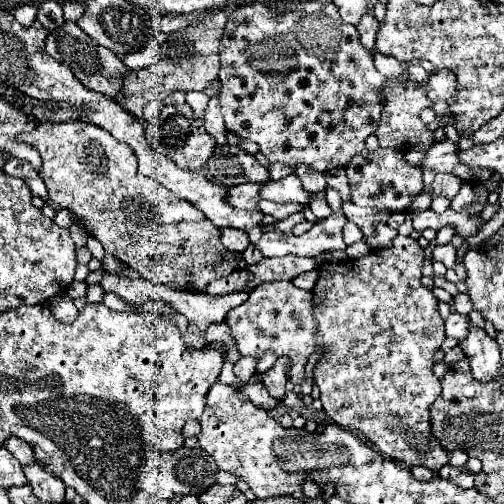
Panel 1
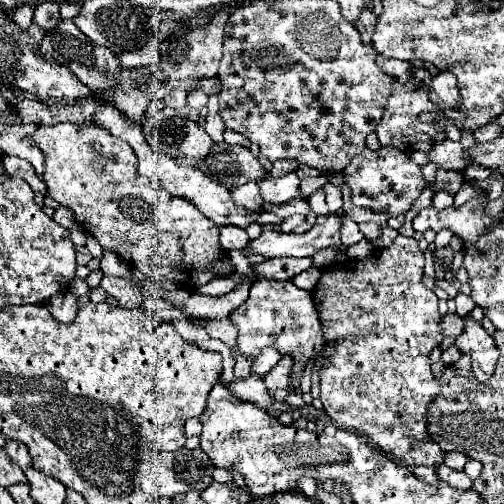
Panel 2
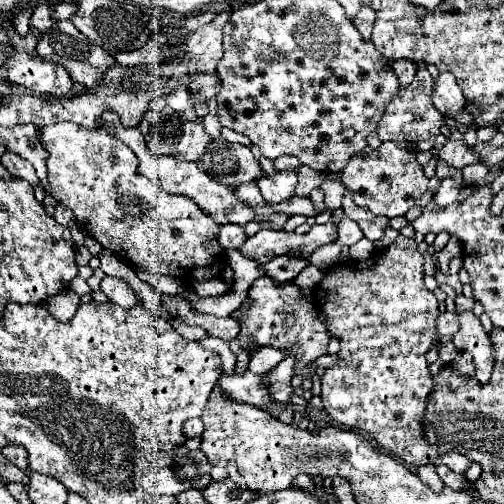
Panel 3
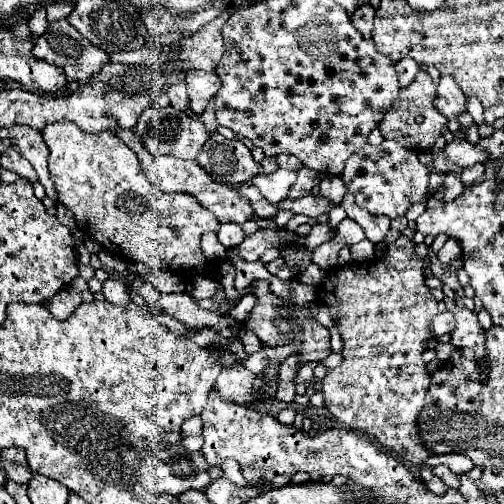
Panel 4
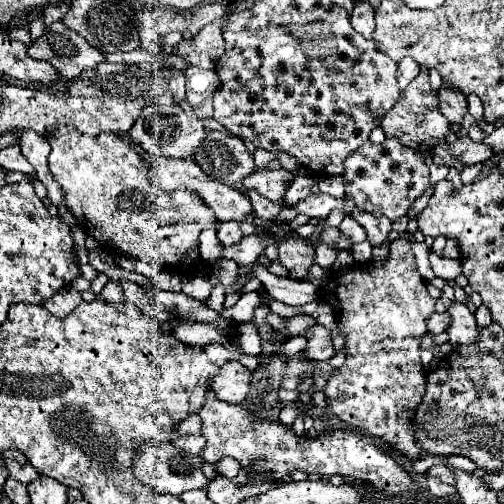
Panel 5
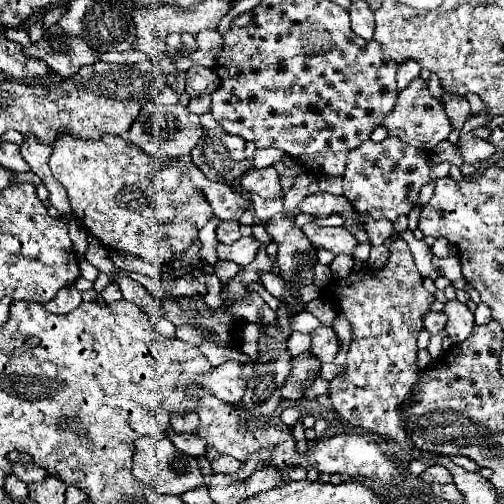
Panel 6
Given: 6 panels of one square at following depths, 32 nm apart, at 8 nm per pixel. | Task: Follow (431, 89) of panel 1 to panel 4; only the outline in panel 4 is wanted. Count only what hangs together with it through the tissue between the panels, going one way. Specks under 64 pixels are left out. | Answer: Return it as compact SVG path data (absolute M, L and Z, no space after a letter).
M446 74L440 76L434 106L446 118L456 118L458 114L462 114L466 110L466 96L460 92L460 88L456 86L452 76L446 76Z

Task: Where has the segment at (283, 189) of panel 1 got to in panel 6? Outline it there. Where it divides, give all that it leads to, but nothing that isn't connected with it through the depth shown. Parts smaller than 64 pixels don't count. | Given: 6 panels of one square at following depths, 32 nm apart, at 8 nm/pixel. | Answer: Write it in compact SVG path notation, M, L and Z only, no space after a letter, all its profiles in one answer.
M252 168L240 180L242 190L248 194L260 194L262 198L282 198L284 190L280 186L280 174L274 168Z

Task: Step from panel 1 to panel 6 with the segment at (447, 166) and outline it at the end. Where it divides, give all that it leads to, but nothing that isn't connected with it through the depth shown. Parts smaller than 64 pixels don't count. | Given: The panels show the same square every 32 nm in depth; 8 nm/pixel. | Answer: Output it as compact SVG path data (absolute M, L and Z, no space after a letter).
M472 132L462 134L460 140L456 142L456 148L460 150L464 162L468 162L468 164L474 164L474 162L480 162L480 160L488 160L496 152L496 148L490 142L474 138Z

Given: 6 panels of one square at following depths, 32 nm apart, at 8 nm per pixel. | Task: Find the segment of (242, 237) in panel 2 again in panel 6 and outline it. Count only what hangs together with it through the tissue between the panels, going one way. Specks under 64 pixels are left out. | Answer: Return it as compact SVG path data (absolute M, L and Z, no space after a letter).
M220 222L216 236L222 244L234 244L236 240L240 240L240 224L238 222Z

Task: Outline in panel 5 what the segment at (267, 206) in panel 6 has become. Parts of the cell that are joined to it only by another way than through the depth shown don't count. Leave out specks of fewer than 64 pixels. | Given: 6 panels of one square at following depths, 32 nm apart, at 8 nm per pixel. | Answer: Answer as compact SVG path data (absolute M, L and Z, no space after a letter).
M244 188L243 193L250 200L252 200L252 206L254 206L254 214L262 220L274 220L278 216L278 212L282 210L280 204L272 204L270 200L262 198L255 190L247 190Z

